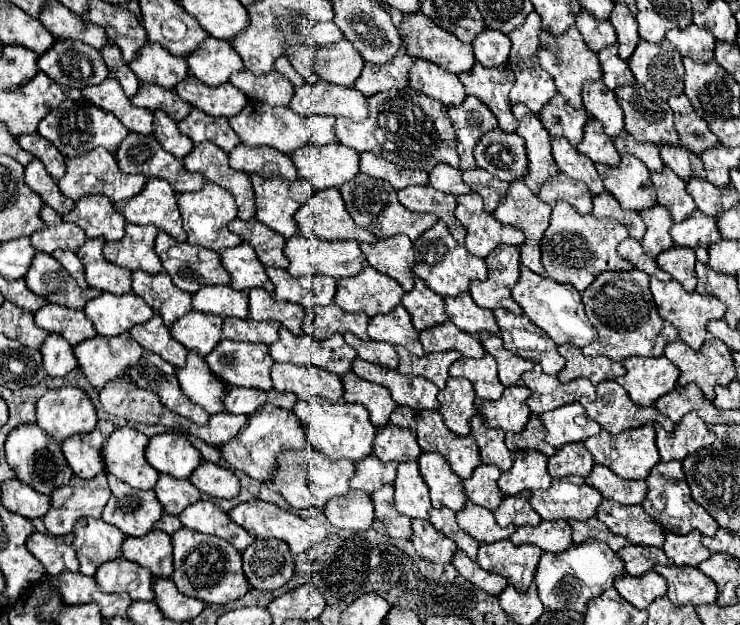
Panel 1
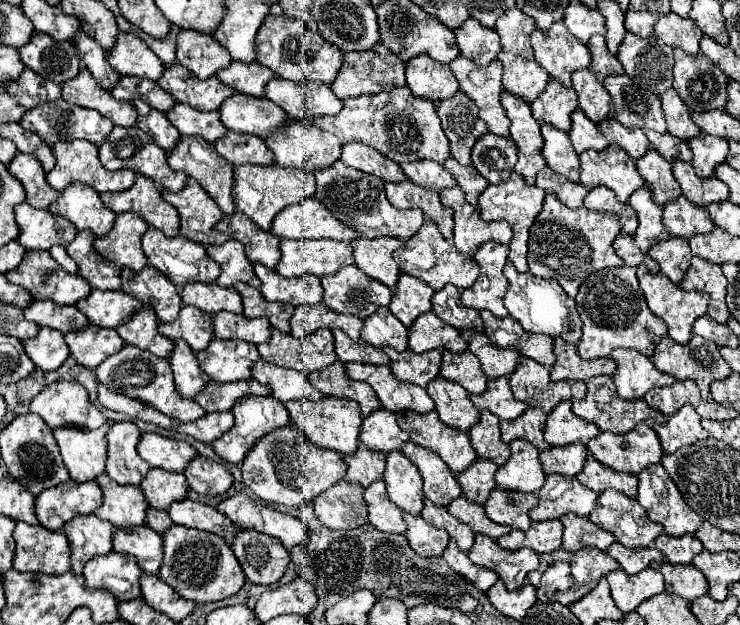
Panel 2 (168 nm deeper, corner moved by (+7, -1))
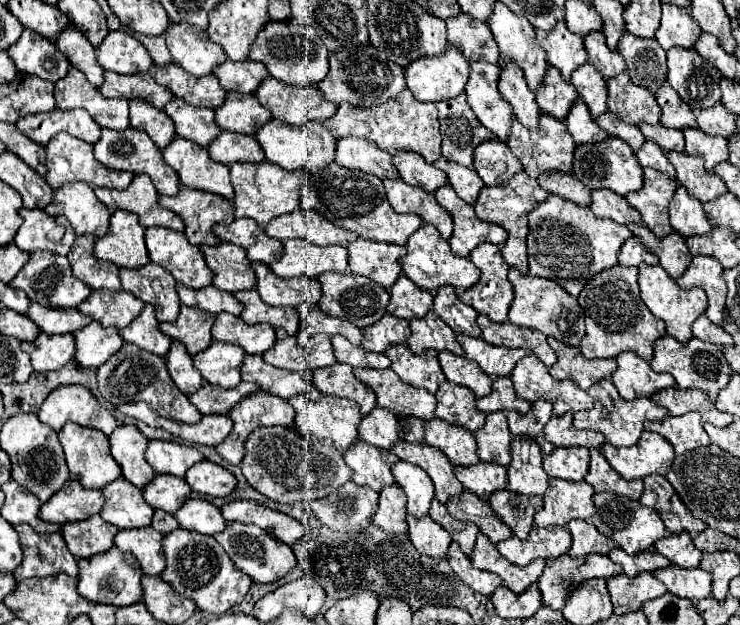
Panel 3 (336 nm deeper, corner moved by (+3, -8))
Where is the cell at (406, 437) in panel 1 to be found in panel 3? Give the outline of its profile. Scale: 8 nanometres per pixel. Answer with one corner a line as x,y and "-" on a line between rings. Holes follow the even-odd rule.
374,407
370,415
362,419
358,435
370,445
376,445
380,449
392,449
400,441
400,423
390,411

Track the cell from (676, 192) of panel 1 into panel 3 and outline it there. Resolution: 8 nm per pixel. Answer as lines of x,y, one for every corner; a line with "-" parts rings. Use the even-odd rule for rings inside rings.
646,141
644,147
642,147
642,151
636,153
636,157
638,157
638,161
640,161
642,167
654,167
656,171
662,171
662,173
666,173
666,175
676,177
676,171
674,171
674,167
672,167
672,163
668,161
666,153
664,153
656,143

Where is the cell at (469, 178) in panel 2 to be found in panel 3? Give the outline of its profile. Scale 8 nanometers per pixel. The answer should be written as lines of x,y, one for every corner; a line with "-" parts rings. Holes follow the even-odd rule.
440,157
434,163
438,169
442,169
448,175
450,185
454,187
454,191
470,205
474,205
474,199
478,199
478,191
484,187
482,179
478,177
478,173
474,169
466,169
454,161
448,161
446,157

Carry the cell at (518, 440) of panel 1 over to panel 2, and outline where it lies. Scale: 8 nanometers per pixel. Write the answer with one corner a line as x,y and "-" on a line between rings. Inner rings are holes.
528,408
522,416
516,420
502,420
500,430
502,430
502,440
512,442
516,438
526,438
530,440
538,450
548,450
550,444
544,440
544,422
546,414
540,408

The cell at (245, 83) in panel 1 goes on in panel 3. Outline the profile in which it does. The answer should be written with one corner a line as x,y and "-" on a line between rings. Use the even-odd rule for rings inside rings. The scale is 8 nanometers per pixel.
226,59
222,65
218,65
214,69
214,75
220,79
220,85
226,91
238,91
238,93
246,93
246,95
254,95
256,87
270,75
266,71
266,65
260,61
230,61

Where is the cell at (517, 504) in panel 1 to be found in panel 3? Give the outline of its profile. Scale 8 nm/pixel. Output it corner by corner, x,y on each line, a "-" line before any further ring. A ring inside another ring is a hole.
500,489
490,495
488,503
498,519
502,519
518,539
528,539
528,533
534,525
534,513
542,509
544,501
542,497
528,497
510,489

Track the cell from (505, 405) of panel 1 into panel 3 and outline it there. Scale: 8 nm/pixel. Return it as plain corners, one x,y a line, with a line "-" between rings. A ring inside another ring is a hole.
498,377
492,383
492,393
482,399
476,399
476,407
478,407
478,411
482,411
486,415
494,413
494,411
526,413
530,409
530,403
516,397
510,377

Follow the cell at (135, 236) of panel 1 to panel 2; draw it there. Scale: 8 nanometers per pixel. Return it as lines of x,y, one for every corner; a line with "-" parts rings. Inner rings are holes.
134,212
118,214
110,234
96,238
94,248
102,256
106,256
108,260
112,260
114,264
118,264
122,268
142,270
148,262
148,258
144,256
142,246
140,246
142,232
146,232
146,230
148,230
148,224
138,214
134,214

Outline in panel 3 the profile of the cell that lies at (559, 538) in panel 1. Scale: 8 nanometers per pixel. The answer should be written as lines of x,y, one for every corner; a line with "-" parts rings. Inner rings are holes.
532,527
526,541
510,537
496,545
498,553
514,565
528,565
530,561
542,557
560,557
570,549
572,535
566,527

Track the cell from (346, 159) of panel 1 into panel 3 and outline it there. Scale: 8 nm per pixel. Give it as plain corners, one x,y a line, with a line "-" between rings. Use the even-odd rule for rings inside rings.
278,119
268,121
266,125
262,125
256,131
256,141
260,143
260,147
266,153
266,159
270,163
280,165
286,171
296,171
296,169
308,169
310,173
320,171
322,167
328,167
334,161
334,147
336,147
336,139
334,135
330,135
330,131
326,131
326,127
318,121
309,121
300,127
282,123

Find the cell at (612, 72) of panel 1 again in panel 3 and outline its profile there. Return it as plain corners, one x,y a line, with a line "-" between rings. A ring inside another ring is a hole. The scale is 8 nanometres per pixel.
600,31
586,35
584,45
588,51
588,63
592,67
596,67
604,79
610,79
610,77
614,77
626,69
626,63
620,57
620,53
608,49
606,39

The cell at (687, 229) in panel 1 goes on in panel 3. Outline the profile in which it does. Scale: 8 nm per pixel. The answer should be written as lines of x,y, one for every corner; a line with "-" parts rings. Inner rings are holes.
678,185
678,191
674,193
668,209
670,209
670,225
678,235
694,237
712,231
712,225
708,223
706,213
702,209
702,203
690,197
682,185

